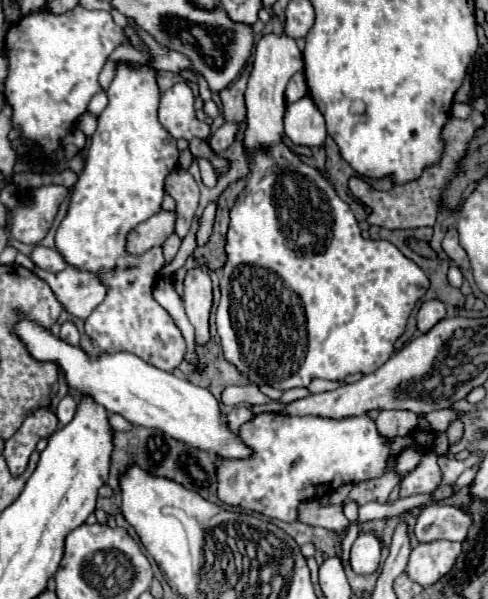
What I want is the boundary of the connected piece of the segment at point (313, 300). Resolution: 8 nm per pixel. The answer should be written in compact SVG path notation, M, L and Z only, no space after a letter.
M274 33L264 35L258 45L256 45L256 57L254 57L254 67L252 73L248 77L248 87L244 93L246 99L246 129L244 129L244 151L250 157L250 173L246 177L246 187L240 193L240 197L236 199L232 211L230 211L230 227L228 227L228 235L226 235L226 263L220 271L220 305L216 311L216 331L220 337L220 345L222 345L222 353L224 359L228 363L232 363L244 377L248 377L250 383L254 385L270 385L274 389L280 391L288 391L292 387L308 387L314 379L346 379L348 375L354 373L372 373L376 371L382 363L386 363L390 359L390 355L394 353L394 343L396 339L404 333L406 329L406 321L412 313L412 309L416 307L418 299L428 291L428 277L424 275L424 271L410 261L408 257L404 257L390 241L372 241L372 239L364 239L360 235L360 227L352 215L352 209L348 207L348 203L344 203L334 187L320 175L320 171L304 161L300 161L300 157L284 143L284 111L286 111L286 85L292 79L292 75L296 71L302 71L304 63L302 63L302 53L296 45L294 39L282 35L276 37Z

